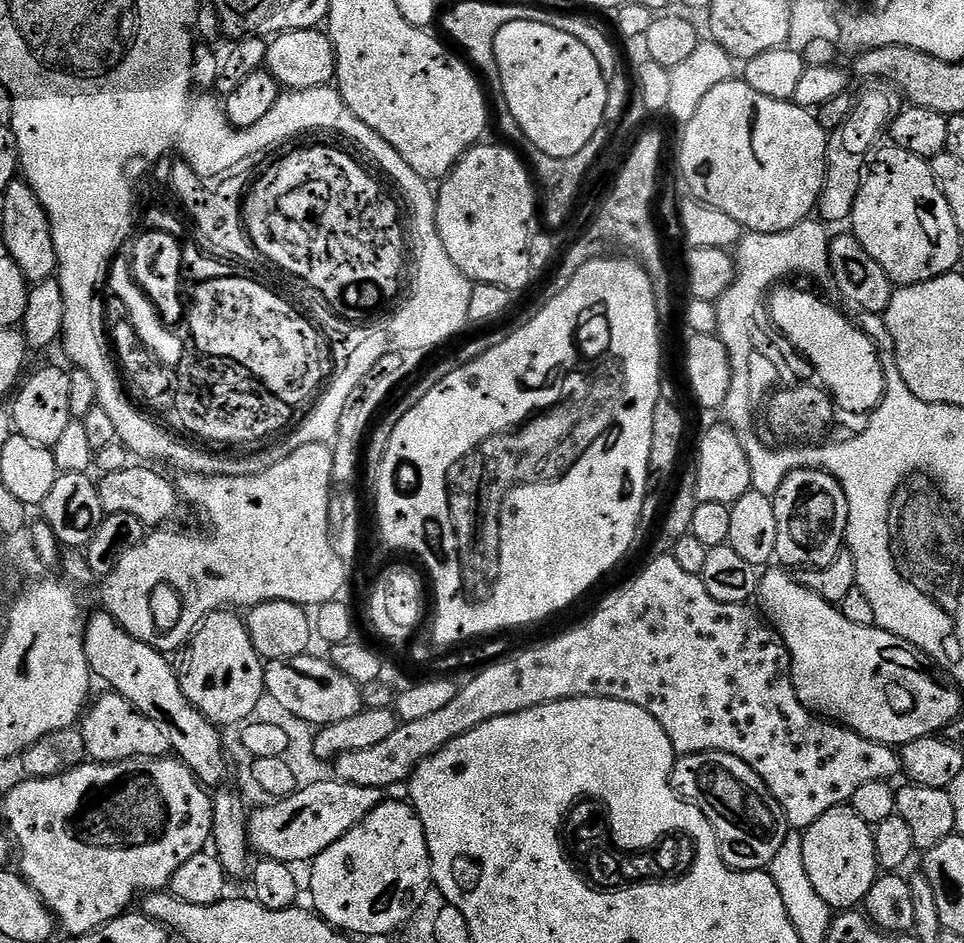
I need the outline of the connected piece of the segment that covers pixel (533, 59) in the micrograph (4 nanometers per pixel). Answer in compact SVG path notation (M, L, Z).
M543 19L515 20L498 30L494 54L507 115L537 152L565 160L578 154L605 127L609 77L602 74L598 58L574 34L554 30Z

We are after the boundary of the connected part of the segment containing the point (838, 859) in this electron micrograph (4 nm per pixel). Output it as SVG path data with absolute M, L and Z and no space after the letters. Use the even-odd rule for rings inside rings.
M850 806L826 810L818 822L803 829L802 858L806 861L806 874L810 874L810 883L818 890L822 902L832 909L852 910L867 901L868 891L878 878L873 831L873 825L862 822Z

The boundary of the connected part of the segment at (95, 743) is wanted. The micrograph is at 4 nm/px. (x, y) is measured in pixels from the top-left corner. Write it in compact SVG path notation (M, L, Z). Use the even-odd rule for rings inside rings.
M105 691L105 696L100 696L96 701L91 701L90 707L83 713L82 719L79 721L78 727L82 738L84 739L84 750L89 761L98 764L113 764L114 762L122 762L123 760L138 760L141 756L158 756L167 757L172 752L169 740L164 737L162 729L154 726L154 722L150 722L150 718L146 718L146 714L142 714L133 706L129 700L122 698L116 692Z

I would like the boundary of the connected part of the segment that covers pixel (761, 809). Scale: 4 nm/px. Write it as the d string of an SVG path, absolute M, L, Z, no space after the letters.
M699 752L680 756L672 768L672 789L681 800L686 800L698 810L702 810L714 830L724 863L738 872L767 869L774 854L778 854L778 849L782 847L782 842L786 842L790 829L782 806L770 794L766 782L762 782L762 778L758 778L758 774L754 774L754 770L750 770L750 766L746 766L746 762L736 756L725 752Z

